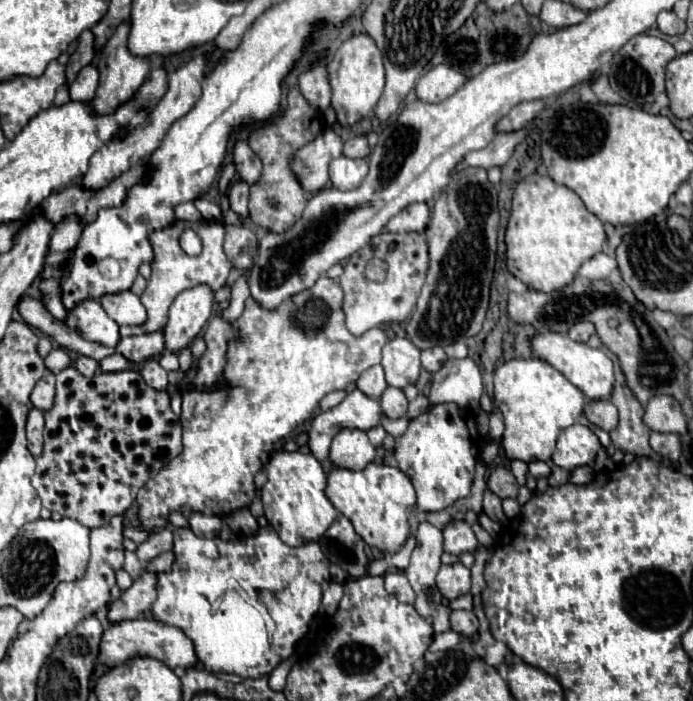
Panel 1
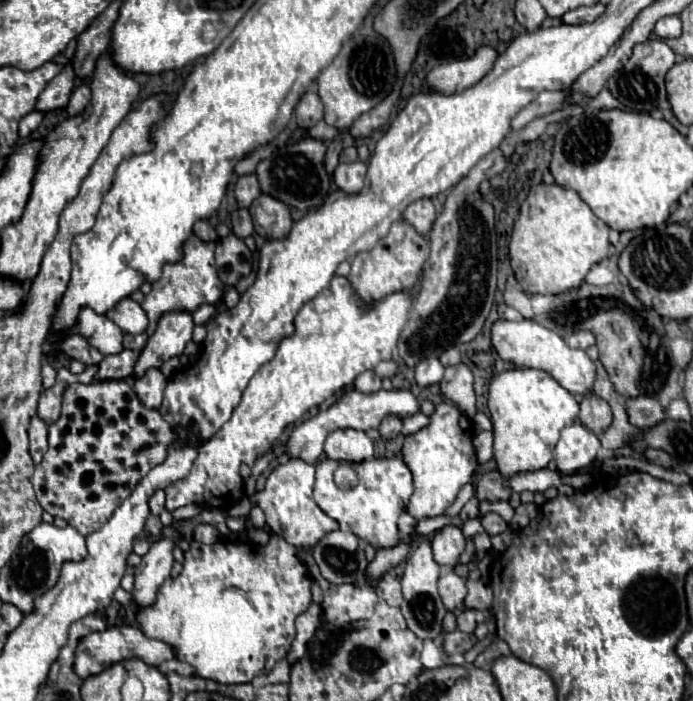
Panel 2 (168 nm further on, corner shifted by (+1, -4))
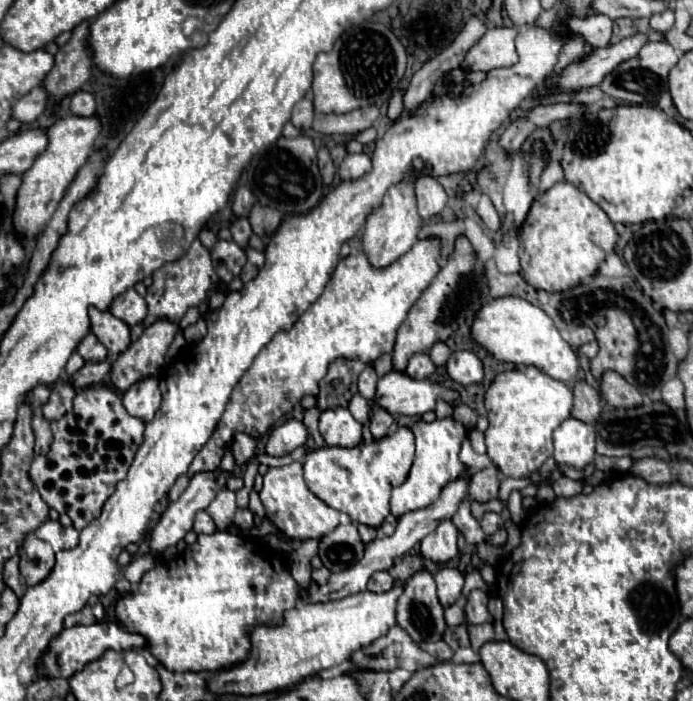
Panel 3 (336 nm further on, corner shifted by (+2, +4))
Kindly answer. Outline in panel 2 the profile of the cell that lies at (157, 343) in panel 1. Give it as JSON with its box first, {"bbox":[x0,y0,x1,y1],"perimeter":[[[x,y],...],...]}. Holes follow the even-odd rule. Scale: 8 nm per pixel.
{"bbox":[96,350,138,380],"perimeter":[[[122,350],[120,354],[104,356],[98,364],[96,378],[98,380],[126,380],[134,374],[134,362],[138,360],[138,352]]]}

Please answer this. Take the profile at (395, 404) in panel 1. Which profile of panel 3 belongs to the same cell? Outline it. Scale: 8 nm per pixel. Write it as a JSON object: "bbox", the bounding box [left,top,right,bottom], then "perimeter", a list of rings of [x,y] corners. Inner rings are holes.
{"bbox":[371,408,395,440],"perimeter":[[[377,408],[377,410],[371,412],[371,434],[377,440],[385,438],[393,430],[393,424],[395,424],[395,420],[393,420],[393,416],[389,412],[385,412],[381,408]]]}

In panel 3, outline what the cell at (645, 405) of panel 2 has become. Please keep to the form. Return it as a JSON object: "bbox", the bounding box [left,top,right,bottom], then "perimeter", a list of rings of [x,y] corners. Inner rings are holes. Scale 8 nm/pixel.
{"bbox":[601,372,643,408],"perimeter":[[[607,372],[601,378],[601,388],[603,388],[603,398],[613,406],[613,408],[633,408],[643,404],[641,392],[625,382],[617,372]]]}

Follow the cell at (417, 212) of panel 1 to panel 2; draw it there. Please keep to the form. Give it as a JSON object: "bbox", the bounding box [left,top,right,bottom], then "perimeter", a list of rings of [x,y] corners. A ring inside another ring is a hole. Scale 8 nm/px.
{"bbox":[404,198,436,234],"perimeter":[[[422,198],[422,200],[412,202],[404,210],[404,218],[418,230],[418,234],[428,234],[436,220],[436,208],[430,198]]]}

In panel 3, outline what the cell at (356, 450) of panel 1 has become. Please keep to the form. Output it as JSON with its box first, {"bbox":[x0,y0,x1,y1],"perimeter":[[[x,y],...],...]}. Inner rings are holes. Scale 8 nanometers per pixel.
{"bbox":[319,408,363,448],"perimeter":[[[347,408],[325,410],[319,418],[321,436],[327,446],[353,448],[363,442],[363,426],[351,416]]]}

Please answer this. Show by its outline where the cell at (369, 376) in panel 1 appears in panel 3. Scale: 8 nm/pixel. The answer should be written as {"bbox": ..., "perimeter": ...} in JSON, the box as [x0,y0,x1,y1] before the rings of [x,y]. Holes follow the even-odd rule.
{"bbox":[359,366,377,400],"perimeter":[[[367,366],[361,374],[359,374],[359,394],[367,400],[371,400],[375,396],[375,386],[377,386],[377,374],[371,366]]]}

